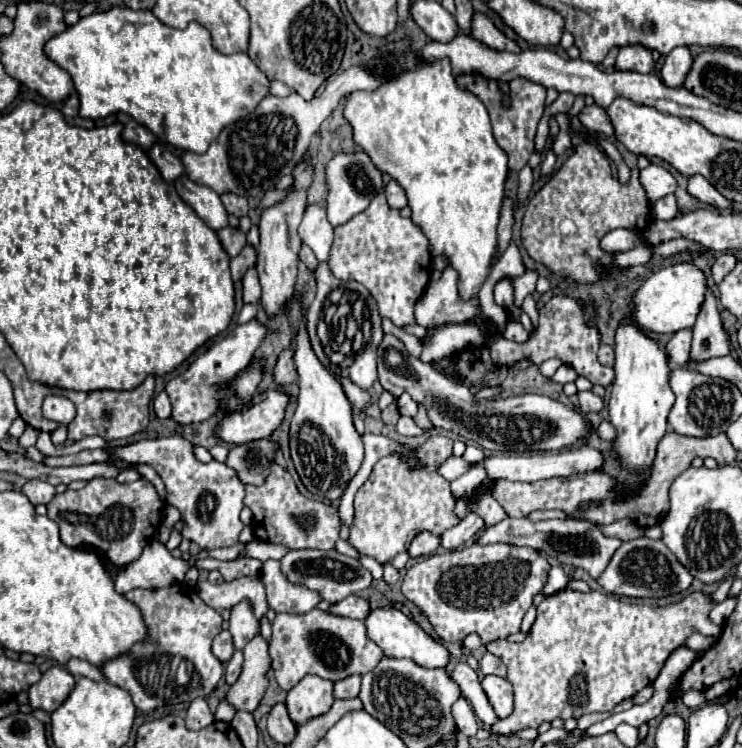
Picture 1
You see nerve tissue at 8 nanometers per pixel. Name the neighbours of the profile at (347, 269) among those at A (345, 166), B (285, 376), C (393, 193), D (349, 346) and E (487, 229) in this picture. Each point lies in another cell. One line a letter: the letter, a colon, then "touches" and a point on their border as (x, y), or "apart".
A: touches (360, 211)
B: apart
C: touches (388, 203)
D: touches (359, 283)
E: touches (423, 233)

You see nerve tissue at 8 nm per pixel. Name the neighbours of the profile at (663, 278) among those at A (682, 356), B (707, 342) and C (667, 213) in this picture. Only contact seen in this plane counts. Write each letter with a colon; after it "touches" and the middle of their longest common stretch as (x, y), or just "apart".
A: touches (682, 329)
B: touches (700, 307)
C: apart

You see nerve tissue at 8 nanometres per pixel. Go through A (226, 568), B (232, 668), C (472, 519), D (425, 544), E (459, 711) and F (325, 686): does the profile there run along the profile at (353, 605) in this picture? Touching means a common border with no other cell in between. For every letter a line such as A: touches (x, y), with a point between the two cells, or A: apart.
A: apart
B: apart
C: apart
D: apart
E: apart
F: apart

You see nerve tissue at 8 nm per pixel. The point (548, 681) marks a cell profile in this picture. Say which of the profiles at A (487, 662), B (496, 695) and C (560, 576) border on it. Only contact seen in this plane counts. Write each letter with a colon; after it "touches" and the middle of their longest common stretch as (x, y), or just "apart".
A: touches (501, 661)
B: touches (512, 698)
C: touches (557, 591)

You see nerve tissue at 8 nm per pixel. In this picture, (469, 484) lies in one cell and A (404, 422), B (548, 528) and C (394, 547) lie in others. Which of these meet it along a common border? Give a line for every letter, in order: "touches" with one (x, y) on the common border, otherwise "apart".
A: apart
B: apart
C: touches (451, 492)

